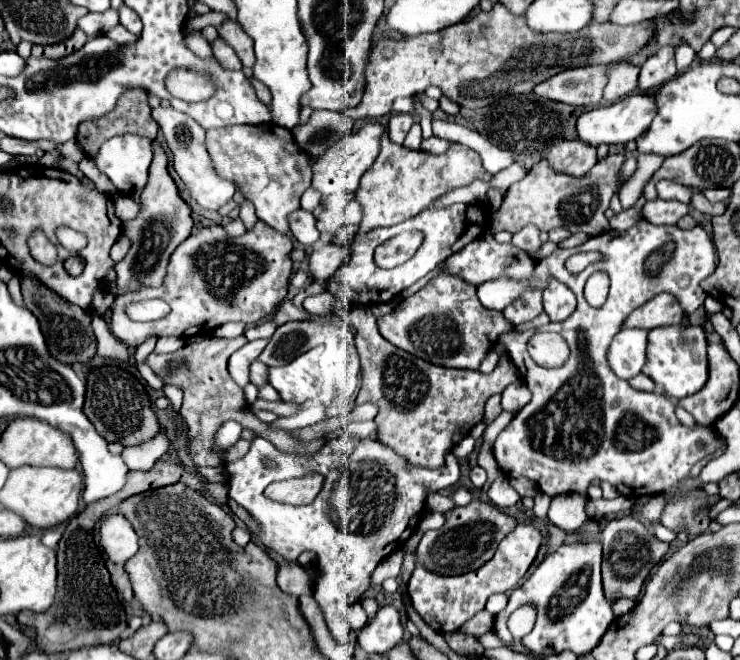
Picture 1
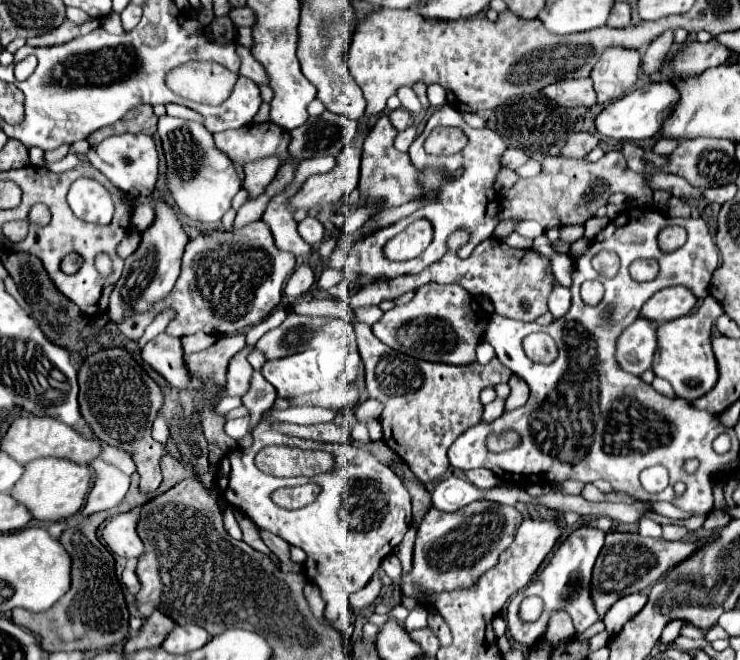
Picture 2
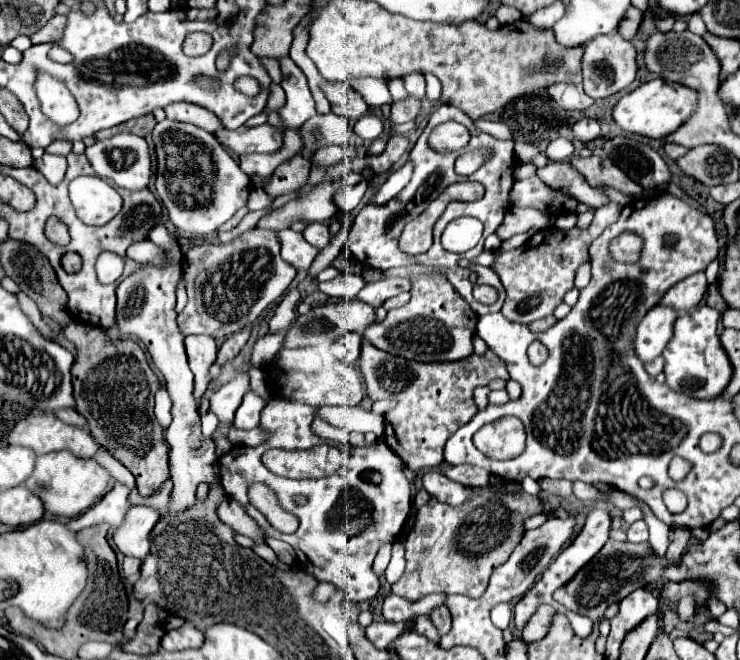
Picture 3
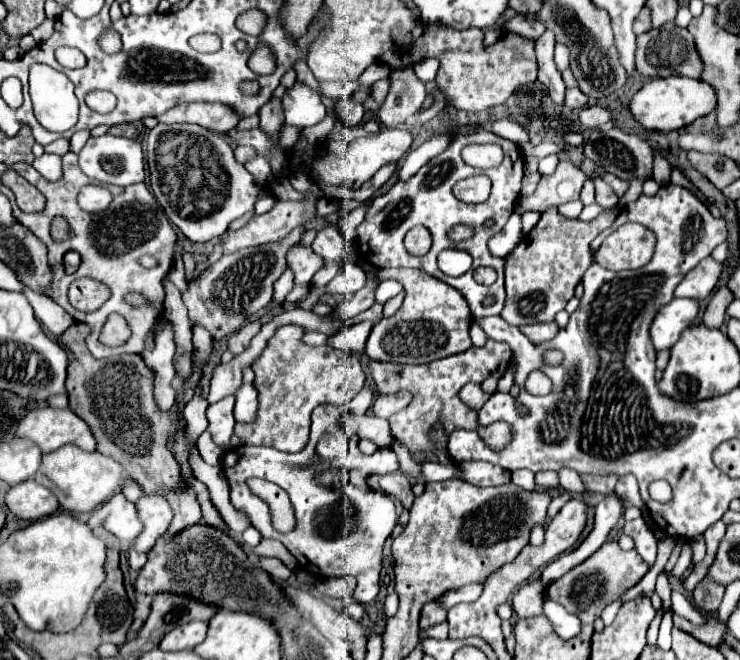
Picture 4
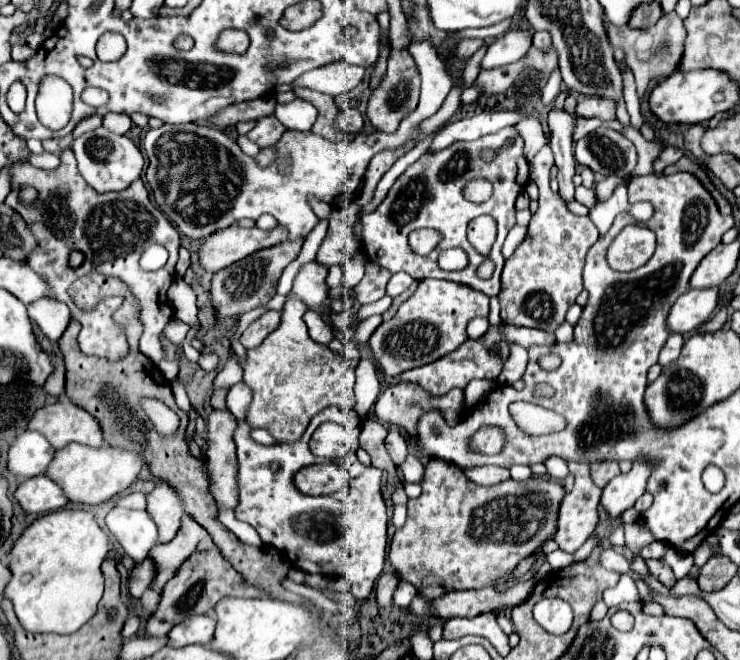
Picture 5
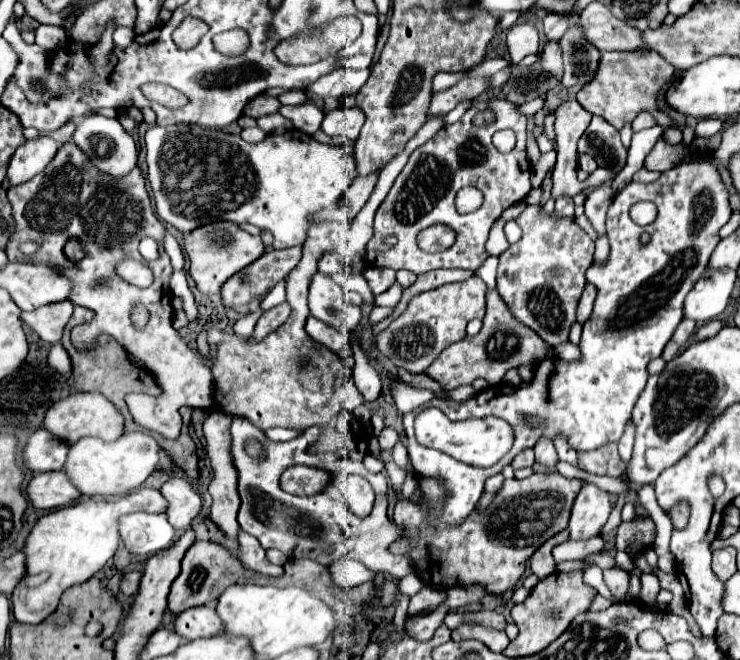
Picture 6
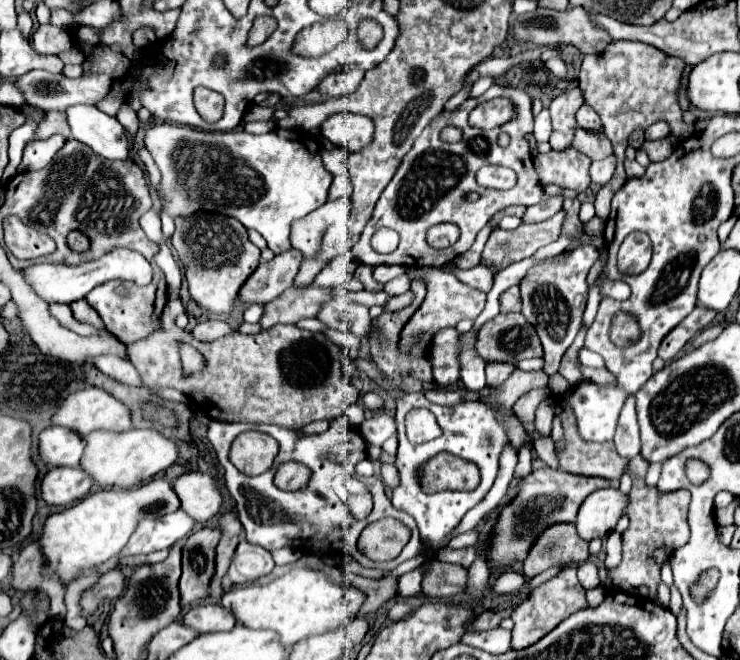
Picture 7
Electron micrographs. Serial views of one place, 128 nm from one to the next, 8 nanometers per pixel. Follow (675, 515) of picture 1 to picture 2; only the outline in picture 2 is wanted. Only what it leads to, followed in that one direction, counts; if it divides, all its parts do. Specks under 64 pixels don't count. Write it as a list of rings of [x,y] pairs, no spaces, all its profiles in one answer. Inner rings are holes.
[[[662,526],[662,538],[668,540],[668,542],[682,540],[686,534],[688,534],[688,530],[684,530],[684,528],[678,528],[678,526]]]

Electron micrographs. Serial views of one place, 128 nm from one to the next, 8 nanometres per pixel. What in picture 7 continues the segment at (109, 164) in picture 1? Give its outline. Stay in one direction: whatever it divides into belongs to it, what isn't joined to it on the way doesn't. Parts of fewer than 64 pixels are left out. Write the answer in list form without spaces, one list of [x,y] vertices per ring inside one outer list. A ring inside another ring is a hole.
[[[76,104],[64,110],[72,136],[108,160],[128,158],[128,140],[122,124],[96,106]]]

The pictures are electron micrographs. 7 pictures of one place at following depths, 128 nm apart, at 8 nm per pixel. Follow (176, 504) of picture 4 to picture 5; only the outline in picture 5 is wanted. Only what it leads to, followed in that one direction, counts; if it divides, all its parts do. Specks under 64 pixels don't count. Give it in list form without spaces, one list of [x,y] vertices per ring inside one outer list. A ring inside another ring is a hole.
[[[184,516],[180,532],[174,536],[174,540],[160,544],[152,548],[150,556],[156,564],[156,574],[152,580],[152,590],[160,596],[166,582],[178,572],[182,562],[198,548],[198,544],[206,538],[206,530],[200,528],[190,516]]]

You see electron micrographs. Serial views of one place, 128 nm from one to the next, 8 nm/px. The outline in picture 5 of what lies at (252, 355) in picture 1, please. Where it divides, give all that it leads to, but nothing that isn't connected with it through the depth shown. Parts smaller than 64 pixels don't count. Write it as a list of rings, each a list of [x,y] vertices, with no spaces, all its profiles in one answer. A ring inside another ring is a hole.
[[[212,410],[208,416],[208,450],[206,450],[206,460],[208,460],[208,472],[210,472],[210,492],[218,504],[220,510],[234,510],[238,506],[238,460],[236,460],[236,444],[232,440],[234,428],[238,420],[234,418],[232,412],[228,410]]]

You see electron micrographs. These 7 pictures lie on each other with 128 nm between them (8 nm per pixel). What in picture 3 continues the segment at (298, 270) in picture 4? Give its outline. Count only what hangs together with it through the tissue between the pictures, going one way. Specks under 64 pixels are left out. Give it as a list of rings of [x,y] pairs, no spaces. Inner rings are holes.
[[[290,228],[280,232],[278,236],[282,242],[282,258],[296,270],[308,270],[320,250],[308,244],[300,232],[294,232]]]

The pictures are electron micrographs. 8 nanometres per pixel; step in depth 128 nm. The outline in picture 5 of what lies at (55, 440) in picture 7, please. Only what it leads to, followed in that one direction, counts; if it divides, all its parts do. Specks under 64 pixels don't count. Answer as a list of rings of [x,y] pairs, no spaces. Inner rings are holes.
[[[22,432],[8,450],[8,470],[18,478],[32,478],[44,474],[54,460],[56,450],[40,432]]]

